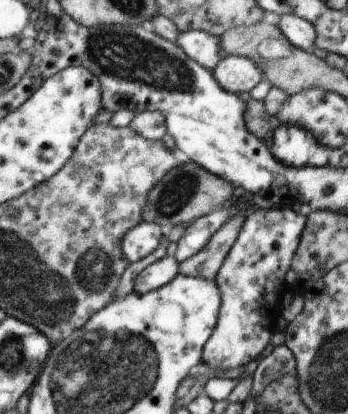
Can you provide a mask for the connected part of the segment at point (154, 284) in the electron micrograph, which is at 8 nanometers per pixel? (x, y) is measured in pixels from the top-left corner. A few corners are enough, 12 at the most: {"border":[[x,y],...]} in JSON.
{"border":[[176,258],[153,262],[136,277],[134,291],[146,294],[179,275]]}

